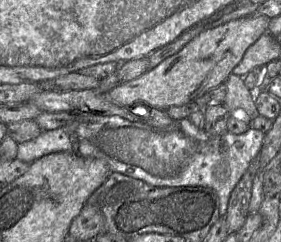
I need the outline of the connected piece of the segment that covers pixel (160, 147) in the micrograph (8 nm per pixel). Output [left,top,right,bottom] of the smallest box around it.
[16,113,265,217]

